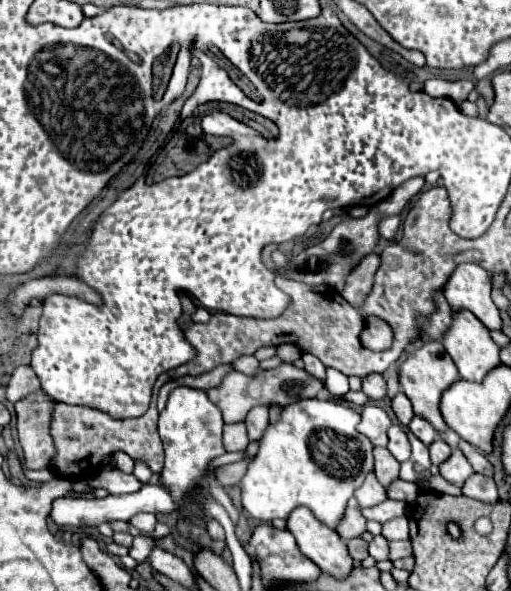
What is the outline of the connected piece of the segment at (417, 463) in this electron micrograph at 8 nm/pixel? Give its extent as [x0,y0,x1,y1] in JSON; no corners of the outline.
[400,432,432,484]

